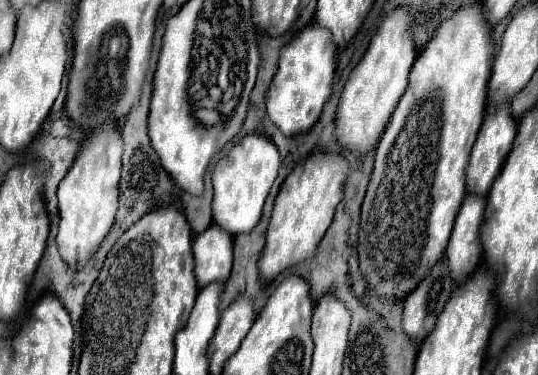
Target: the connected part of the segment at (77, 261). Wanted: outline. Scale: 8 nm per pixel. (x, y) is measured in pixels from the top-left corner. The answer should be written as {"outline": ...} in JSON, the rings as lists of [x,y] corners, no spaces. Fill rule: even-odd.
{"outline":[[[117,124],[99,126],[85,138],[73,166],[59,184],[57,198],[59,198],[61,222],[57,232],[57,248],[61,258],[71,268],[81,268],[89,260],[89,256],[99,248],[109,228],[113,226],[117,212],[121,154],[123,154],[123,140],[119,126]]]}

